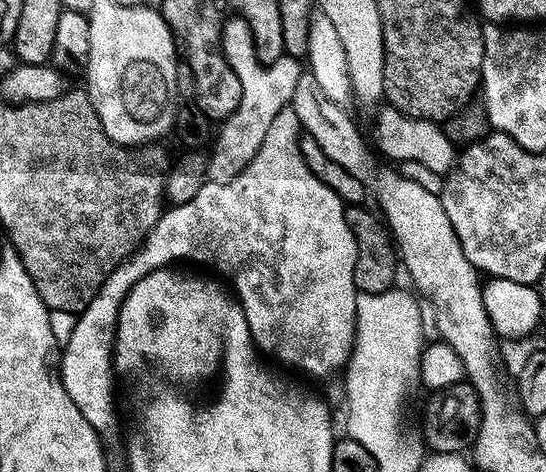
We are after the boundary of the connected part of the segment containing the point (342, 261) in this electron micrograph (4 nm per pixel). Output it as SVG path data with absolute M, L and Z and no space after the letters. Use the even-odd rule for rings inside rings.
M290 107L283 109L277 115L277 119L273 119L269 131L265 131L265 143L261 143L255 158L239 174L231 181L226 181L224 185L206 183L200 187L197 195L193 196L193 199L187 203L170 206L160 217L157 224L148 231L139 248L123 260L109 277L103 280L103 286L95 292L94 299L83 308L82 313L74 318L75 326L72 327L71 334L67 337L67 346L64 349L62 346L61 356L57 361L57 372L69 399L73 399L73 403L77 403L81 415L85 415L85 419L89 421L89 427L93 427L96 433L106 435L106 433L111 433L115 429L115 397L111 394L113 346L115 343L115 322L118 320L119 307L123 303L123 298L127 296L127 290L132 289L142 277L151 273L152 269L171 267L179 263L175 261L196 261L199 265L212 265L217 272L224 273L235 284L235 289L233 288L234 296L237 298L239 306L243 308L243 314L249 323L251 340L254 341L255 348L260 354L266 355L268 353L269 356L276 357L277 360L284 361L285 364L292 365L293 368L300 369L301 372L308 373L311 377L327 377L338 365L338 369L346 366L351 357L351 350L355 346L355 298L357 290L353 279L353 271L357 263L357 243L347 222L345 202L324 181L317 179L317 175L313 175L313 171L307 165L307 160L303 157L303 152L299 150L300 136L301 126L295 110Z

